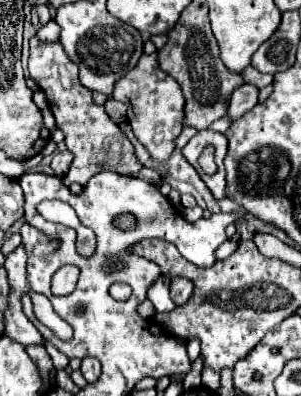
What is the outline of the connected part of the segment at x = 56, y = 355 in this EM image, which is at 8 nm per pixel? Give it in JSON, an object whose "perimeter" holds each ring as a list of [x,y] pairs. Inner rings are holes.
{"perimeter":[[[43,340],[43,346],[45,346],[45,350],[49,352],[49,356],[51,356],[51,360],[53,360],[53,364],[55,364],[57,370],[63,370],[63,368],[69,364],[69,358],[67,358],[65,354],[61,354],[49,340]]]}

